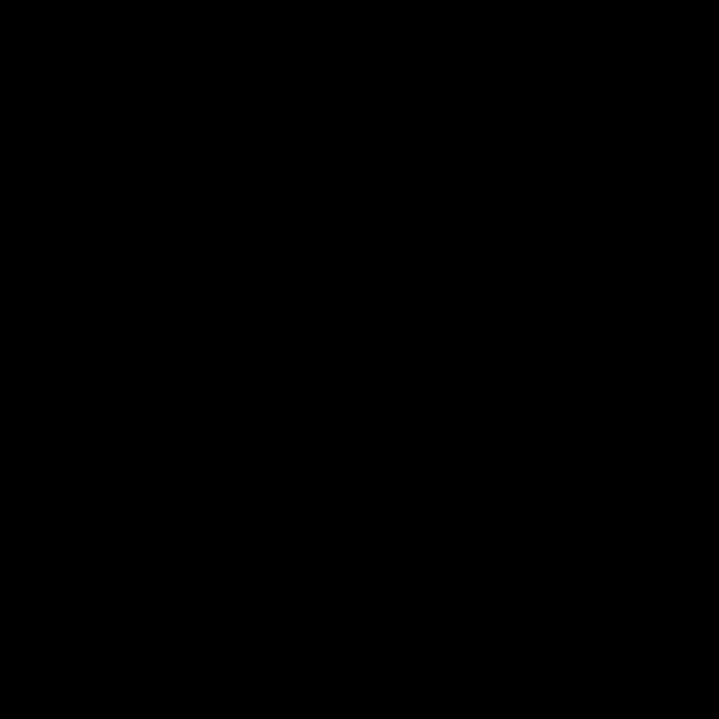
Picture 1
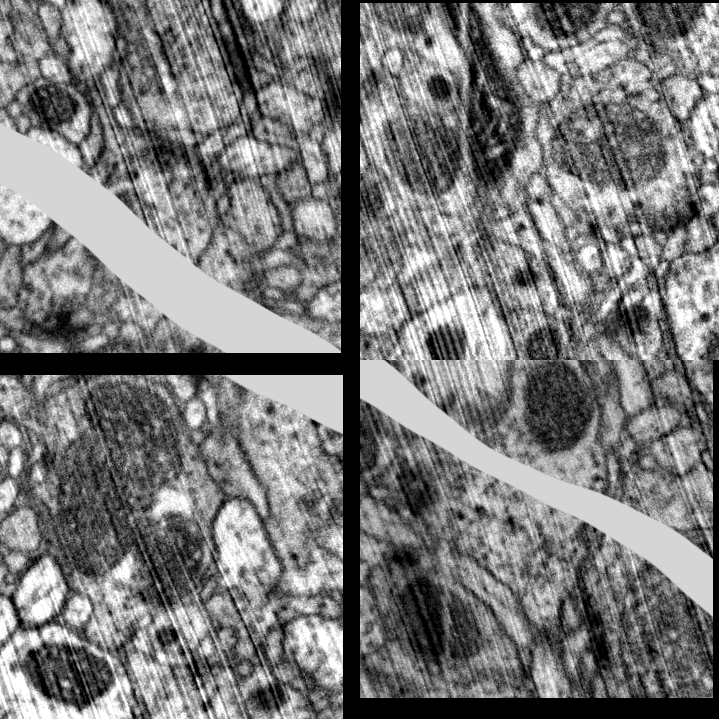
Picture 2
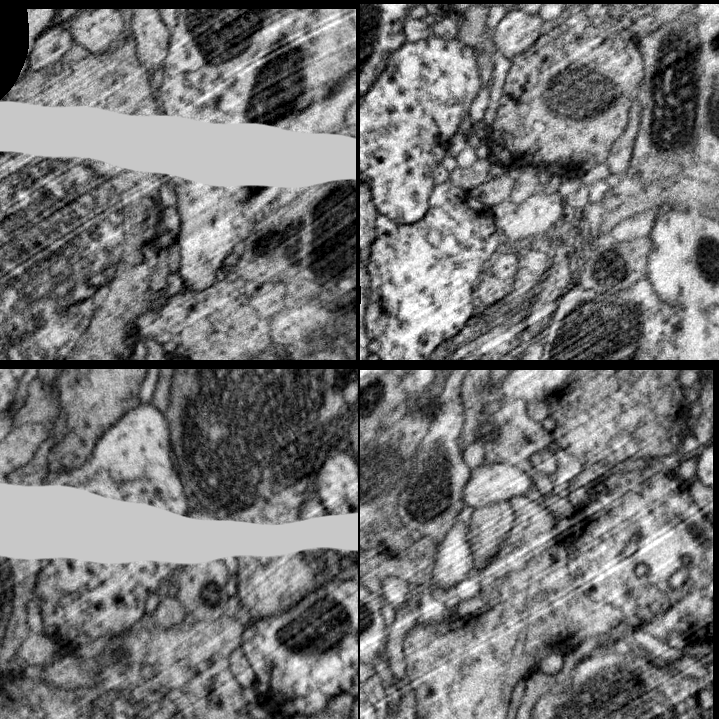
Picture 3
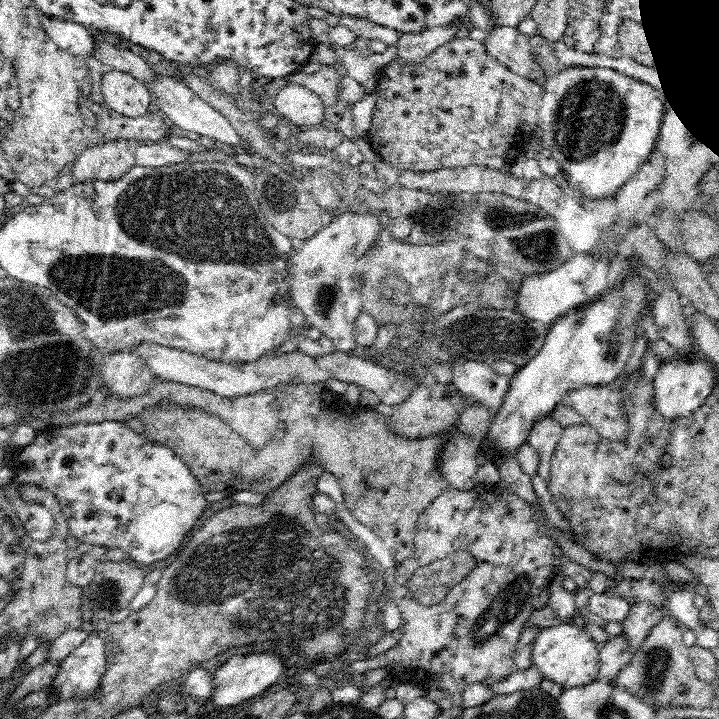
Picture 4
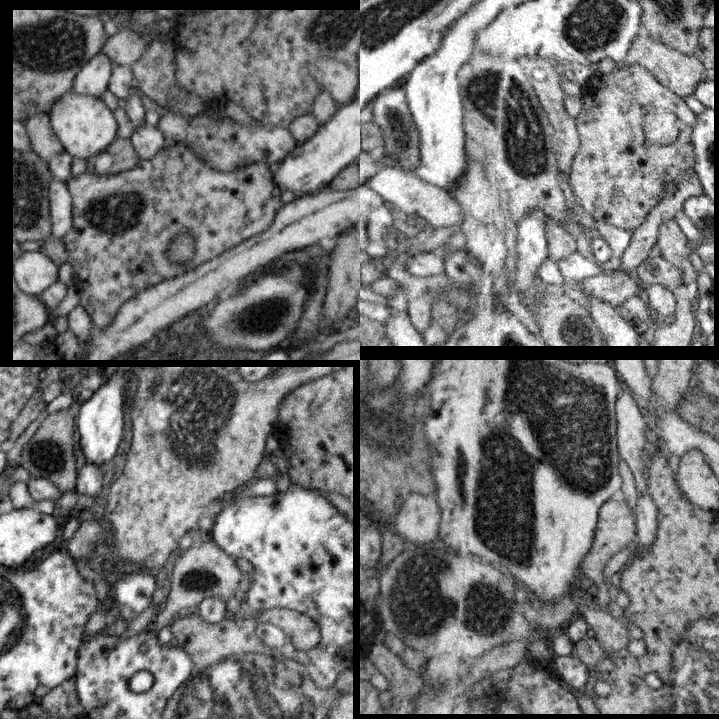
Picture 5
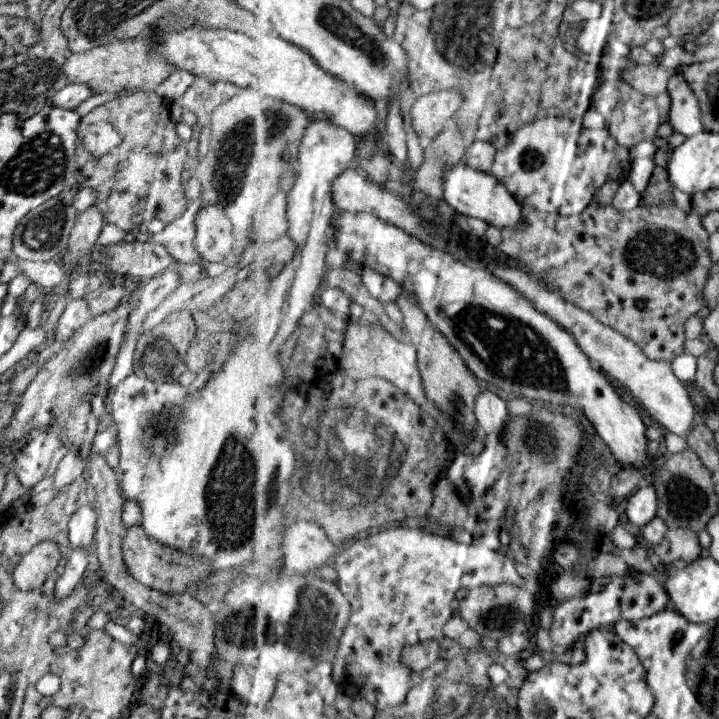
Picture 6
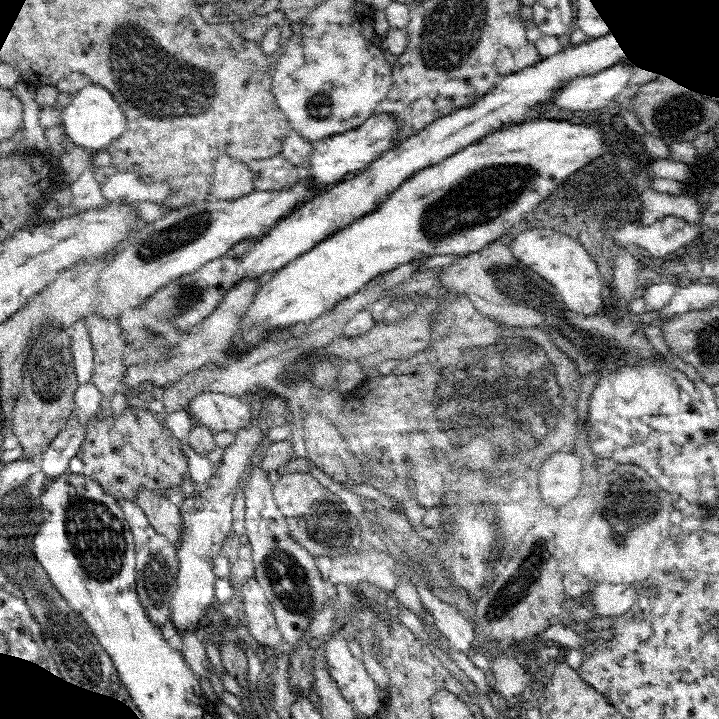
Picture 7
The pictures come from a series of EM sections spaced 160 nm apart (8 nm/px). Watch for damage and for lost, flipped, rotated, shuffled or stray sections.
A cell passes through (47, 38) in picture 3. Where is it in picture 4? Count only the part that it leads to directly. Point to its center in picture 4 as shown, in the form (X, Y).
(74, 39)

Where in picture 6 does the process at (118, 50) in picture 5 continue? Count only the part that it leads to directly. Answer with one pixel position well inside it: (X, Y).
(653, 80)

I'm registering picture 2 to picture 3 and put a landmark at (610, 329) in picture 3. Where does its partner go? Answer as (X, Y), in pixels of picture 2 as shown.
(537, 384)

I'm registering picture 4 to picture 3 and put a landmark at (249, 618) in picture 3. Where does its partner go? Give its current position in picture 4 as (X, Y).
(104, 635)

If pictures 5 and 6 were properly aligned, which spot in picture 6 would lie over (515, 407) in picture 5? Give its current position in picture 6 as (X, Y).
(223, 423)

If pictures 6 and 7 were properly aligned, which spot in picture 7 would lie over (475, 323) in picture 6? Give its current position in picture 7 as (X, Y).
(435, 225)

